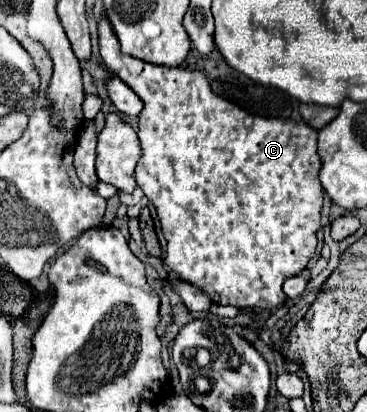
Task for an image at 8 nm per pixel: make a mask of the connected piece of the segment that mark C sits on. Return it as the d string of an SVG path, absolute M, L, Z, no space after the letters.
M102 17L98 23L98 41L100 41L100 55L108 71L116 73L142 101L144 109L140 111L140 125L138 125L138 139L142 145L142 157L136 167L136 183L144 191L144 195L150 199L154 205L160 227L166 239L166 257L164 257L164 269L168 275L176 275L182 281L202 289L212 303L216 305L234 305L238 309L248 309L248 307L262 307L262 309L272 309L276 305L282 305L286 301L286 295L282 291L282 283L288 277L300 275L302 269L306 269L308 261L312 259L316 251L316 235L320 231L320 215L322 215L322 199L324 191L322 185L318 183L318 169L320 169L320 157L316 153L316 131L306 125L306 123L296 123L292 119L282 119L282 117L260 117L260 115L250 115L232 101L218 97L212 93L210 83L206 81L202 71L192 71L192 69L182 69L182 67L164 67L164 65L150 65L146 61L126 57L120 51L120 43L116 35L112 33L112 27L108 25L108 19Z

